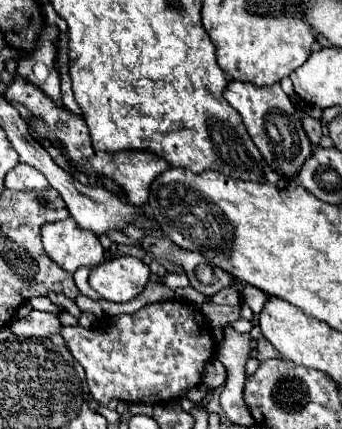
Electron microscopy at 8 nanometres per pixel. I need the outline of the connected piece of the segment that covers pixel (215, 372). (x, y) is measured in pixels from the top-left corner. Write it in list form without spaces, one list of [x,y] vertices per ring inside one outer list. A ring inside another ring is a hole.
[[[216,357],[210,359],[210,363],[204,369],[202,383],[208,385],[210,389],[218,389],[220,385],[224,385],[224,381],[226,381],[226,369],[224,369],[224,365]]]

